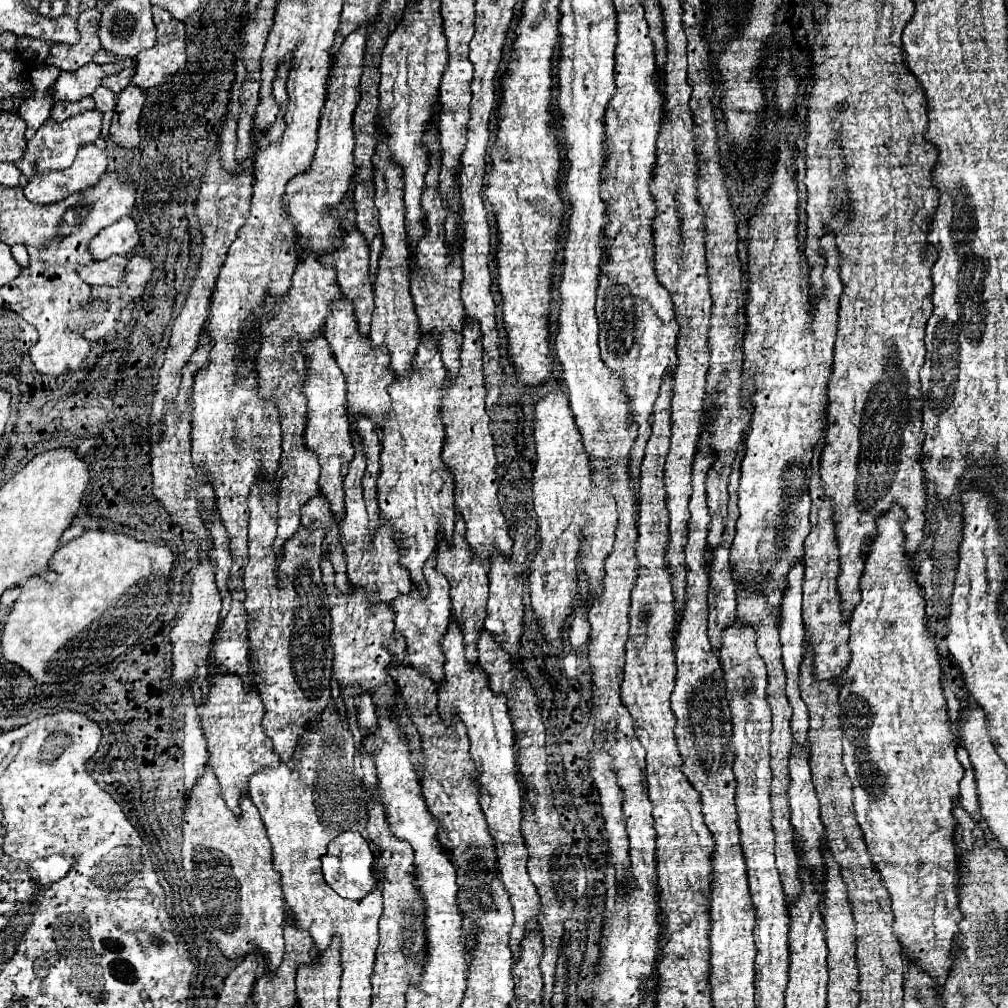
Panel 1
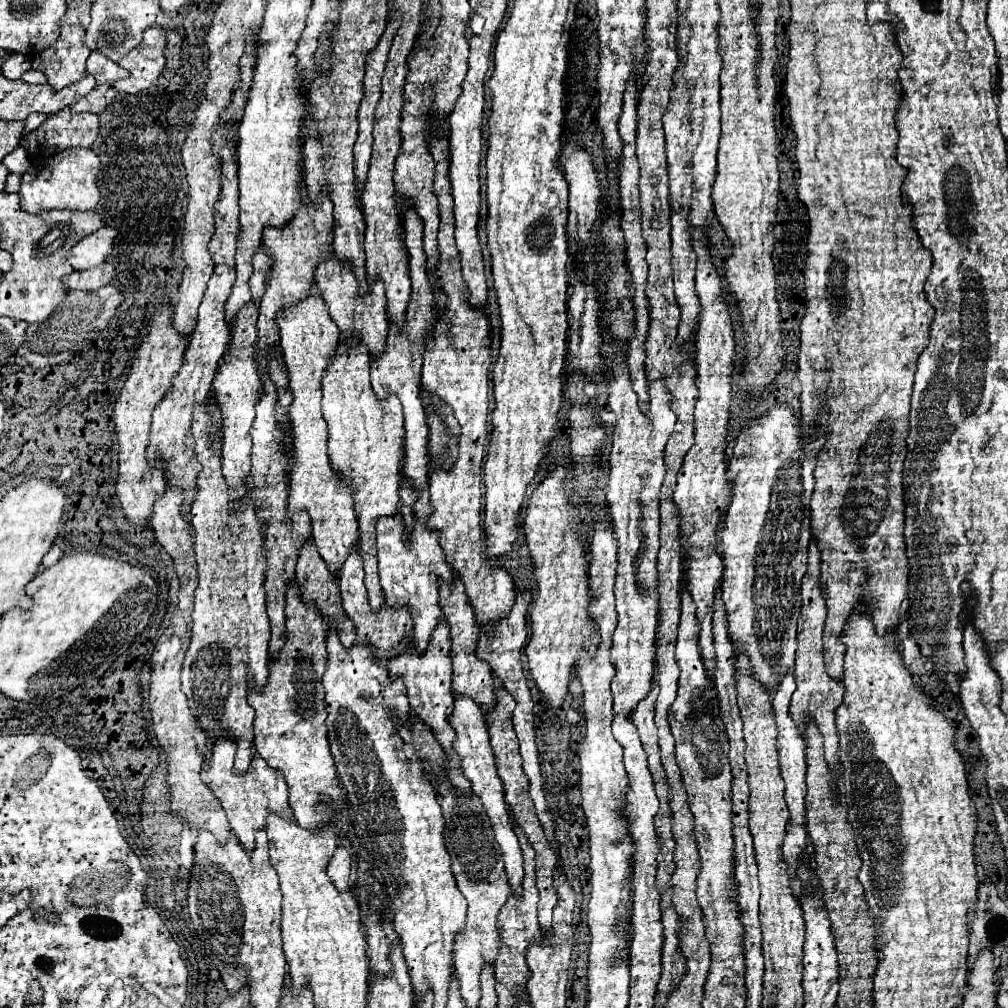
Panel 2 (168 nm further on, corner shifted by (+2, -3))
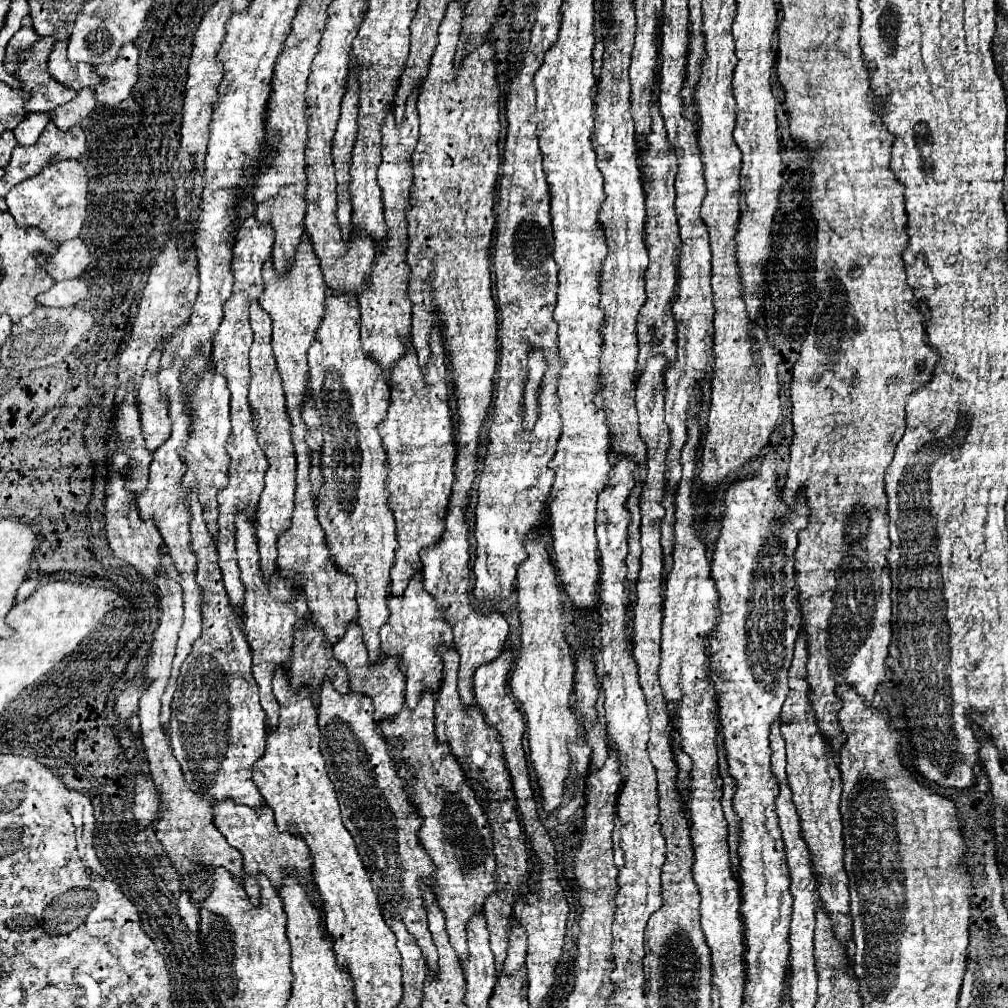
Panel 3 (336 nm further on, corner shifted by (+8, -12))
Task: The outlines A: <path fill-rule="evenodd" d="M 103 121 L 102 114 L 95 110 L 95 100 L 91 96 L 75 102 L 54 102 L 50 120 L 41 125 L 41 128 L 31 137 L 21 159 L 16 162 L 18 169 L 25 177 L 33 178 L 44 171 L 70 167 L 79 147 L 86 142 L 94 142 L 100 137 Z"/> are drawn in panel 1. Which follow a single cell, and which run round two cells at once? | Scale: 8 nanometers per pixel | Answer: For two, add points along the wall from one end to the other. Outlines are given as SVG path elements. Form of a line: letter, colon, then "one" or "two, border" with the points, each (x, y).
A: two, border (94, 110), (85, 110), (62, 121), (50, 120)

